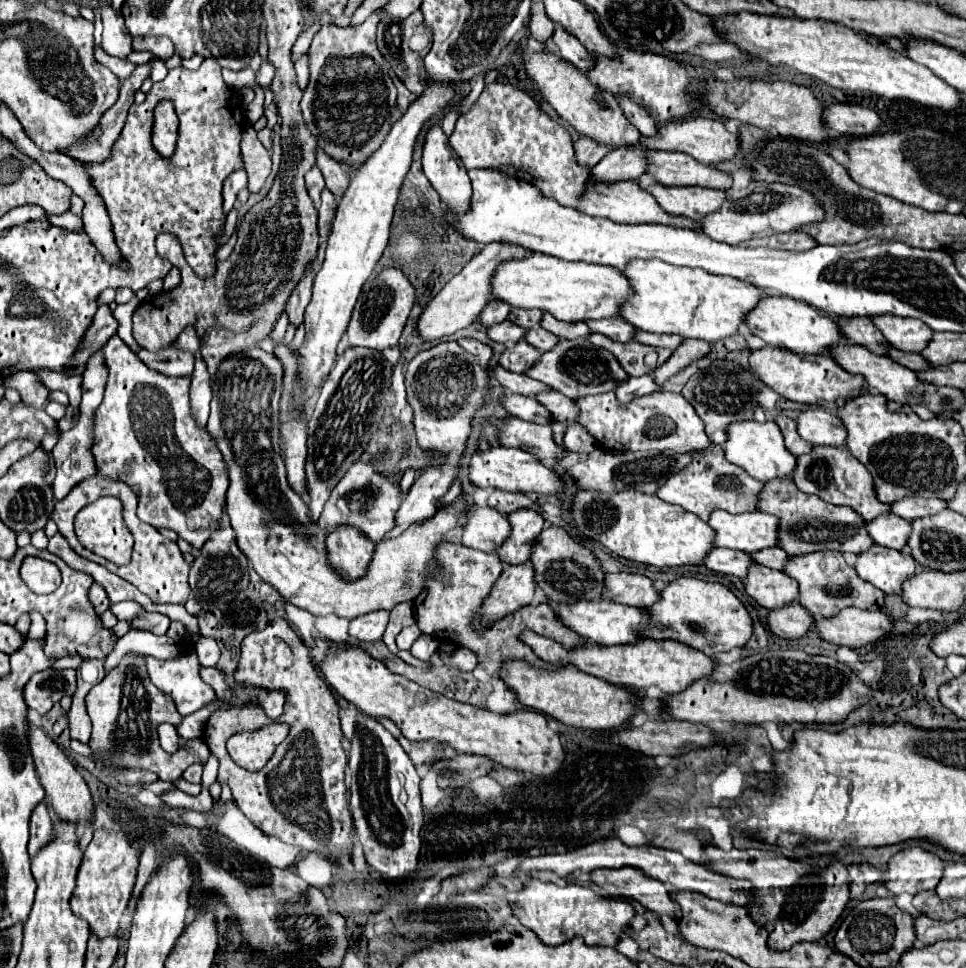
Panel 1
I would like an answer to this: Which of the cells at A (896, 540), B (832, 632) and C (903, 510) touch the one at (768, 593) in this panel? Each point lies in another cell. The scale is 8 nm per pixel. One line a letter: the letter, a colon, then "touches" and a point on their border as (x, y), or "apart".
A: apart
B: apart
C: apart

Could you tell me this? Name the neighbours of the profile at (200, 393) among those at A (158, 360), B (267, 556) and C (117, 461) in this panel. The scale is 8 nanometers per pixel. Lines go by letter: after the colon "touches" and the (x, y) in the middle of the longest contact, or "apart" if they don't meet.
A: touches (193, 366)
B: touches (210, 403)
C: touches (190, 409)

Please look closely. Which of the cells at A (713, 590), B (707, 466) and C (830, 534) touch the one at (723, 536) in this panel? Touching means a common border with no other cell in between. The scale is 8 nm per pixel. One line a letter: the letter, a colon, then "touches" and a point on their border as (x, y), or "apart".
A: apart
B: touches (730, 513)
C: touches (779, 522)

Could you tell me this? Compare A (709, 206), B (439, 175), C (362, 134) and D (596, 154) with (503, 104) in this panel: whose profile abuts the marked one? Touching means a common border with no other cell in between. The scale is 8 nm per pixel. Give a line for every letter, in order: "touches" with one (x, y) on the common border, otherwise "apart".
A: touches (668, 211)
B: touches (457, 155)
C: apart
D: touches (575, 158)

